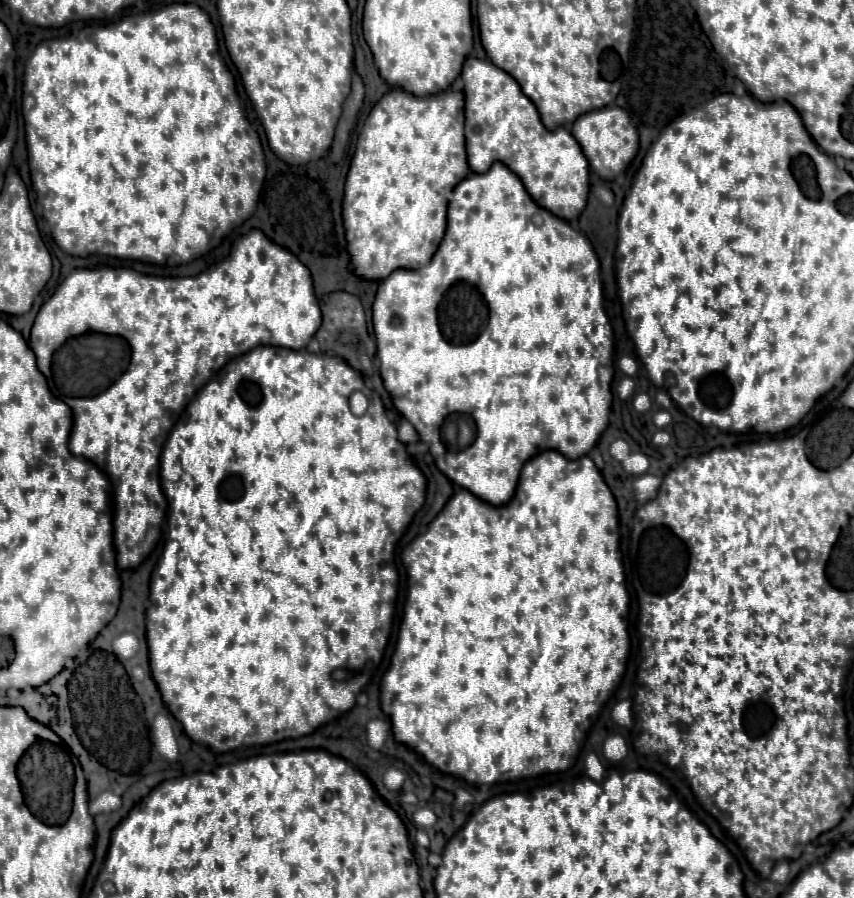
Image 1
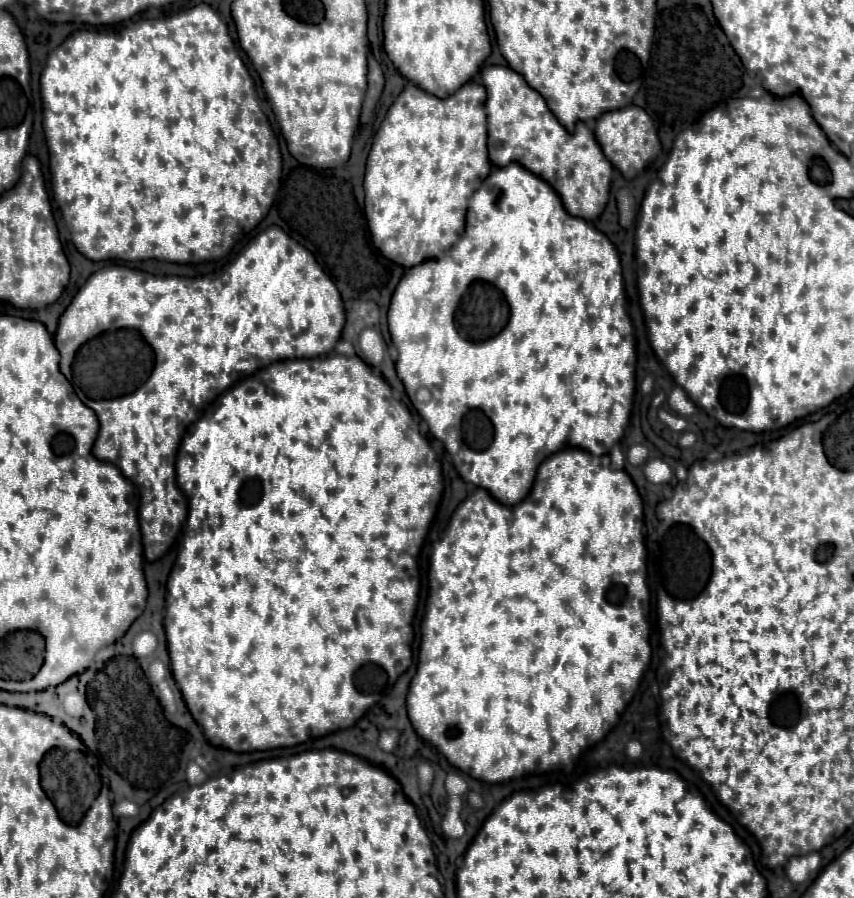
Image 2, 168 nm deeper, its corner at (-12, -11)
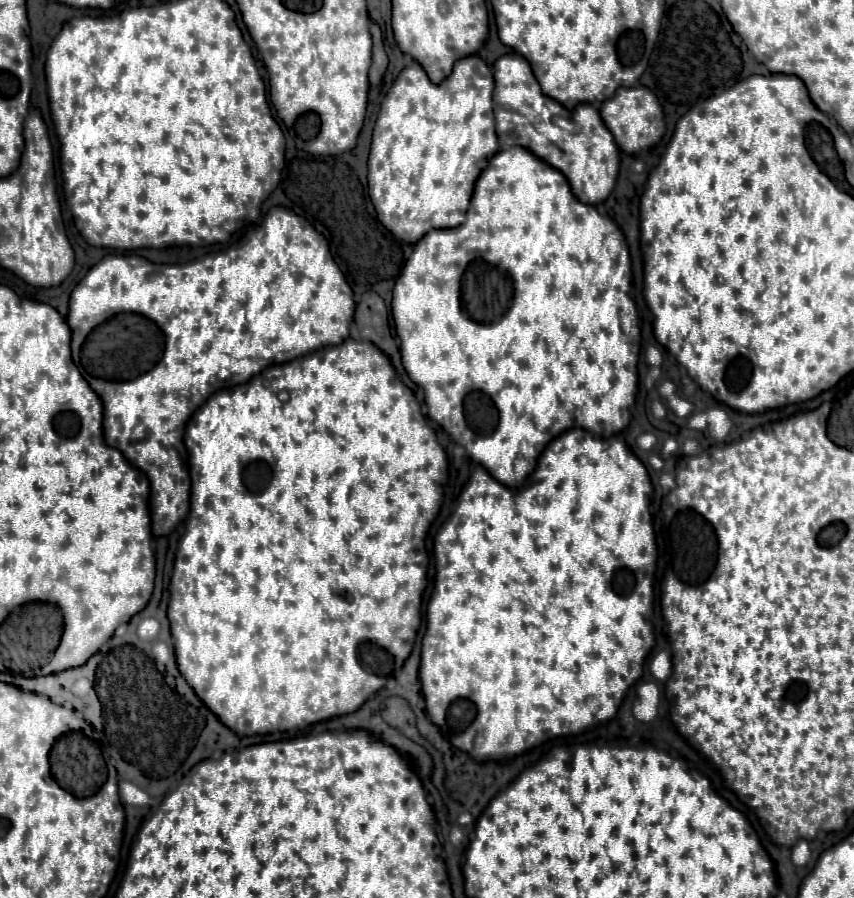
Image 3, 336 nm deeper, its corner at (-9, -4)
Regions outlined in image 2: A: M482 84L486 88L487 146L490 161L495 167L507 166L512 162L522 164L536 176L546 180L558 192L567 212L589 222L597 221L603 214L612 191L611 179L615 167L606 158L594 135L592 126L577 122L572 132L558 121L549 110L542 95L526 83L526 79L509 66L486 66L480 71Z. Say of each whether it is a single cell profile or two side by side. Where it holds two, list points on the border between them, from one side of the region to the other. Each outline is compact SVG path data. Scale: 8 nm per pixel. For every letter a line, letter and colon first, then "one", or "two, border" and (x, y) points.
A: one

